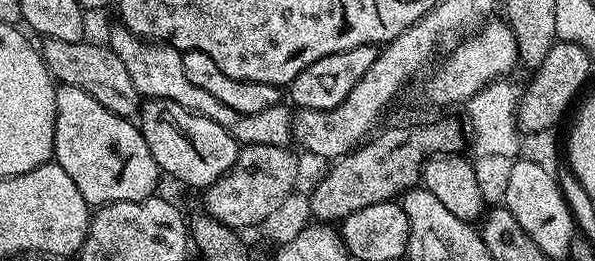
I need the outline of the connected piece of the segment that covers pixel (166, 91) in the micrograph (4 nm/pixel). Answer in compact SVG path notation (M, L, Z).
M124 30L111 33L107 44L115 54L119 54L123 66L127 66L127 74L131 74L135 90L143 98L179 102L179 106L195 114L203 114L203 118L211 118L211 122L219 122L219 126L223 126L223 130L234 136L241 146L246 144L286 146L293 140L294 109L288 103L282 102L267 110L259 110L259 114L236 112L231 110L231 106L223 106L219 98L207 94L207 90L199 90L199 86L191 83L191 78L187 78L183 67L181 52L169 44L143 40L133 32Z

